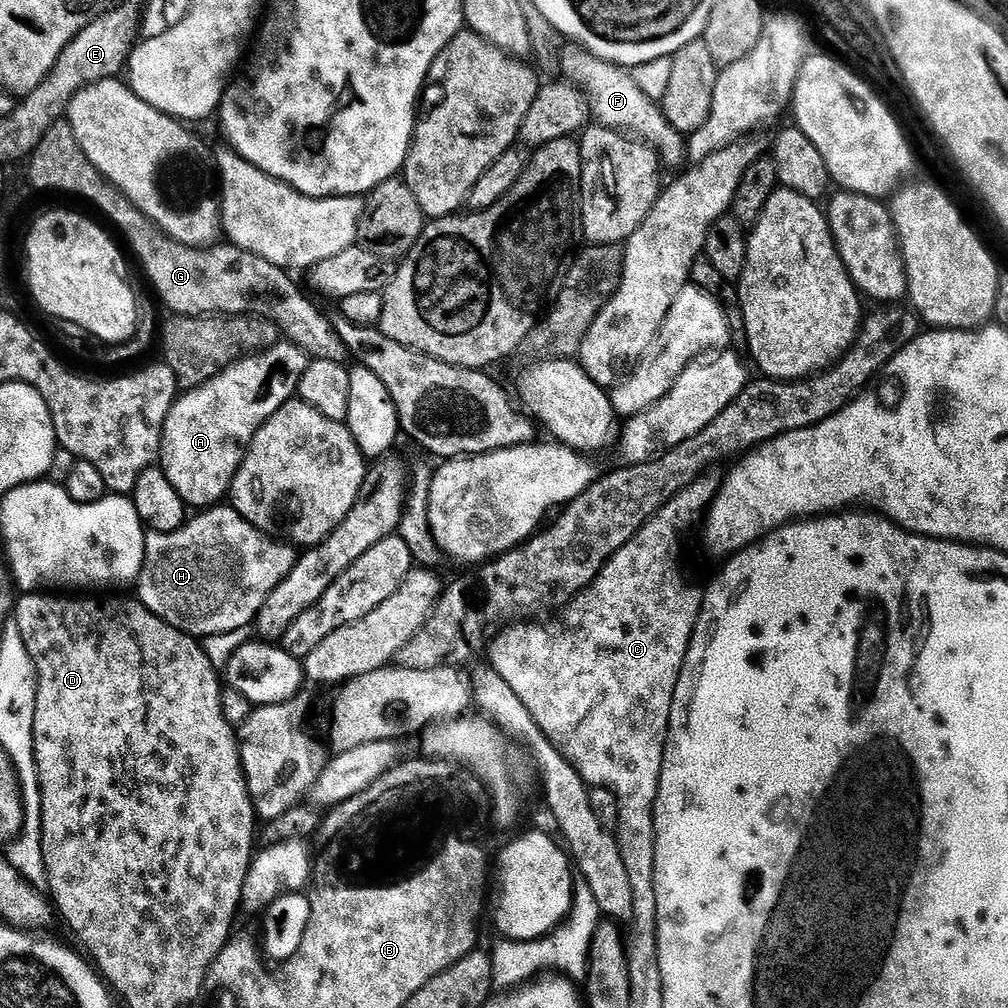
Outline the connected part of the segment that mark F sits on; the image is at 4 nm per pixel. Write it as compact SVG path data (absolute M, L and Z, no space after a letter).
M572 46L564 56L563 79L588 93L591 115L595 119L598 118L597 123L638 137L643 143L655 149L665 165L680 164L683 160L685 162L685 137L674 131L668 119L664 117L663 109L640 90L635 75L616 64L605 63L588 52L591 51L580 46Z

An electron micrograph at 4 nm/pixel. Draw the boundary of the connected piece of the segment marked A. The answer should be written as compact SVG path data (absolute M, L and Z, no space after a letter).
M281 342L268 351L261 352L259 356L237 360L202 387L177 395L166 418L158 464L163 468L170 486L178 490L189 509L209 509L213 505L219 505L229 495L232 482L240 473L244 457L256 437L256 432L283 404L287 404L297 395L300 379L308 369L309 363L308 353L299 345L295 342Z

